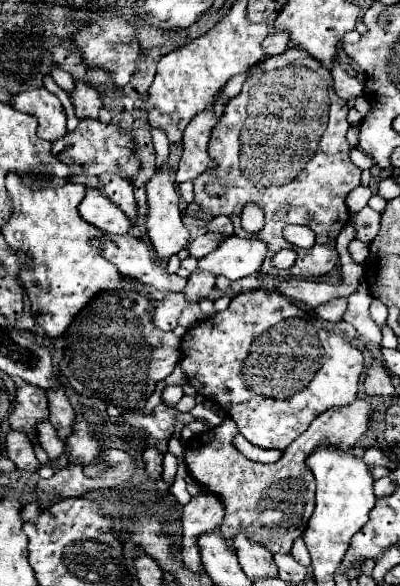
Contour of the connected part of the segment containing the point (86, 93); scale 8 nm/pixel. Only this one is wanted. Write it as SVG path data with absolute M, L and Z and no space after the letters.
M75 81L73 91L69 91L69 99L71 99L71 103L75 107L75 115L79 119L83 119L83 117L97 119L99 109L103 107L97 91L91 85L87 85L85 81Z

